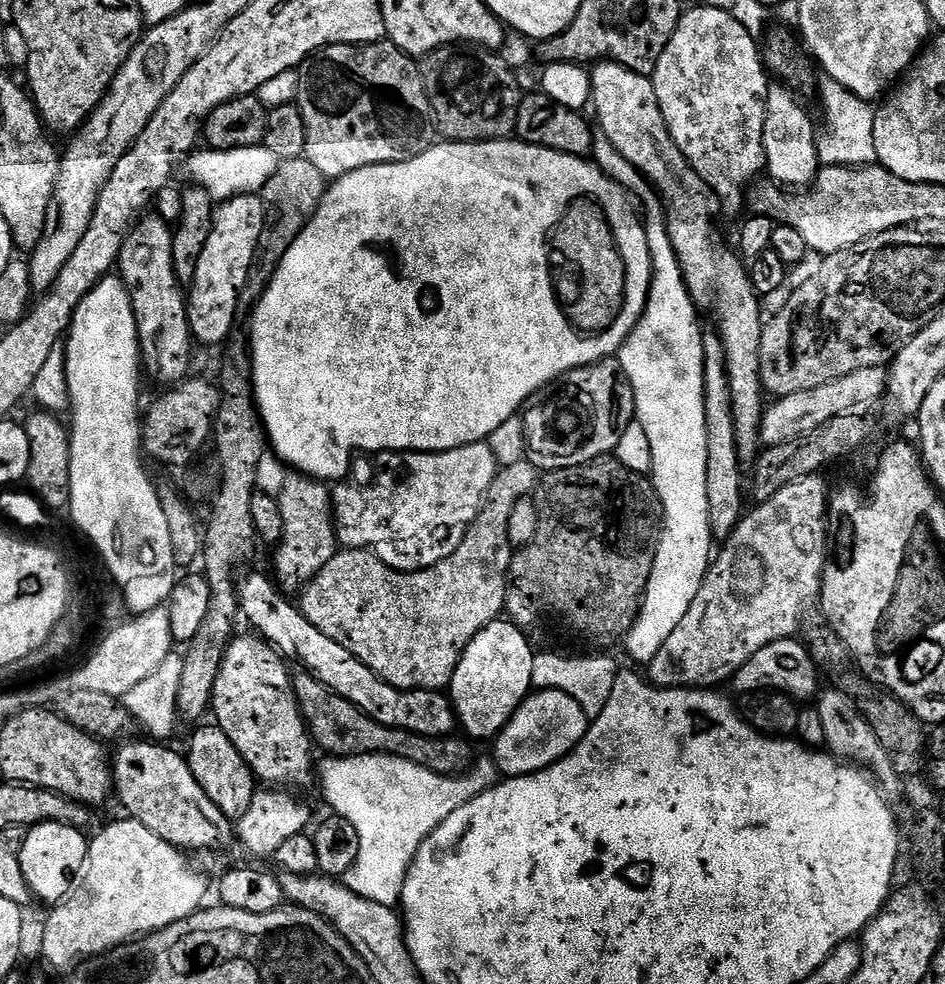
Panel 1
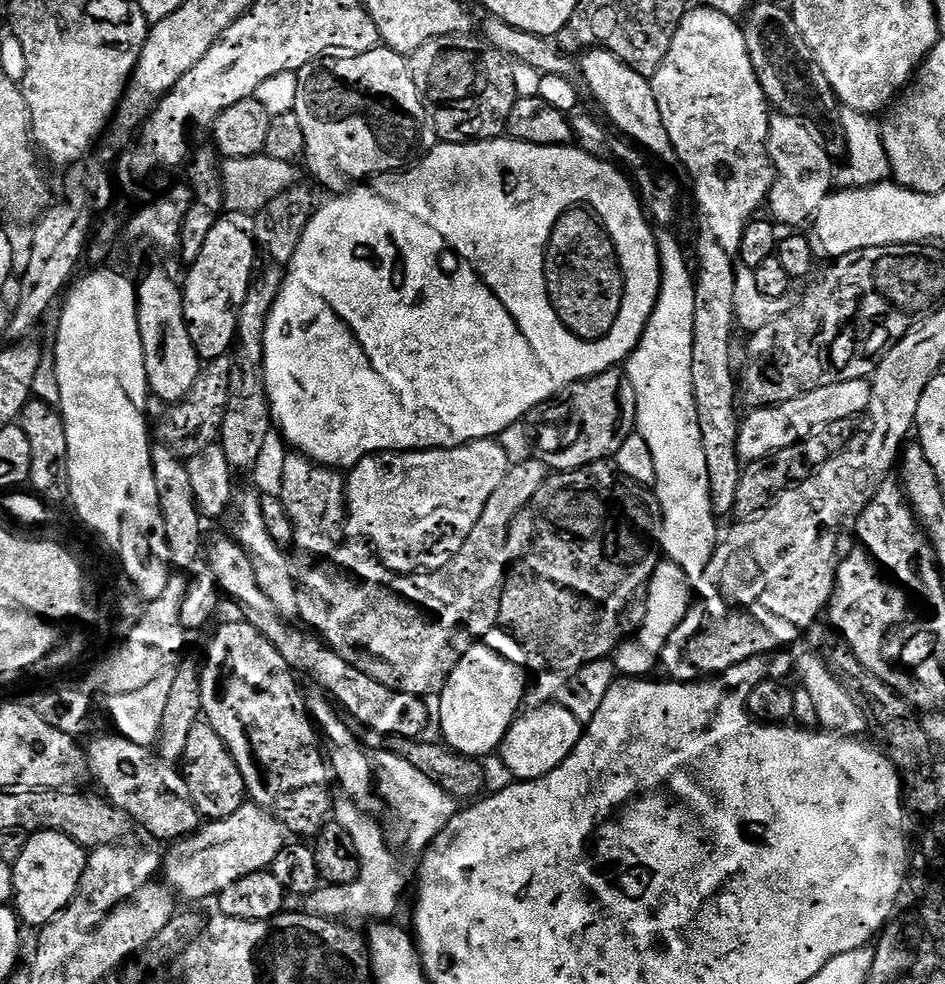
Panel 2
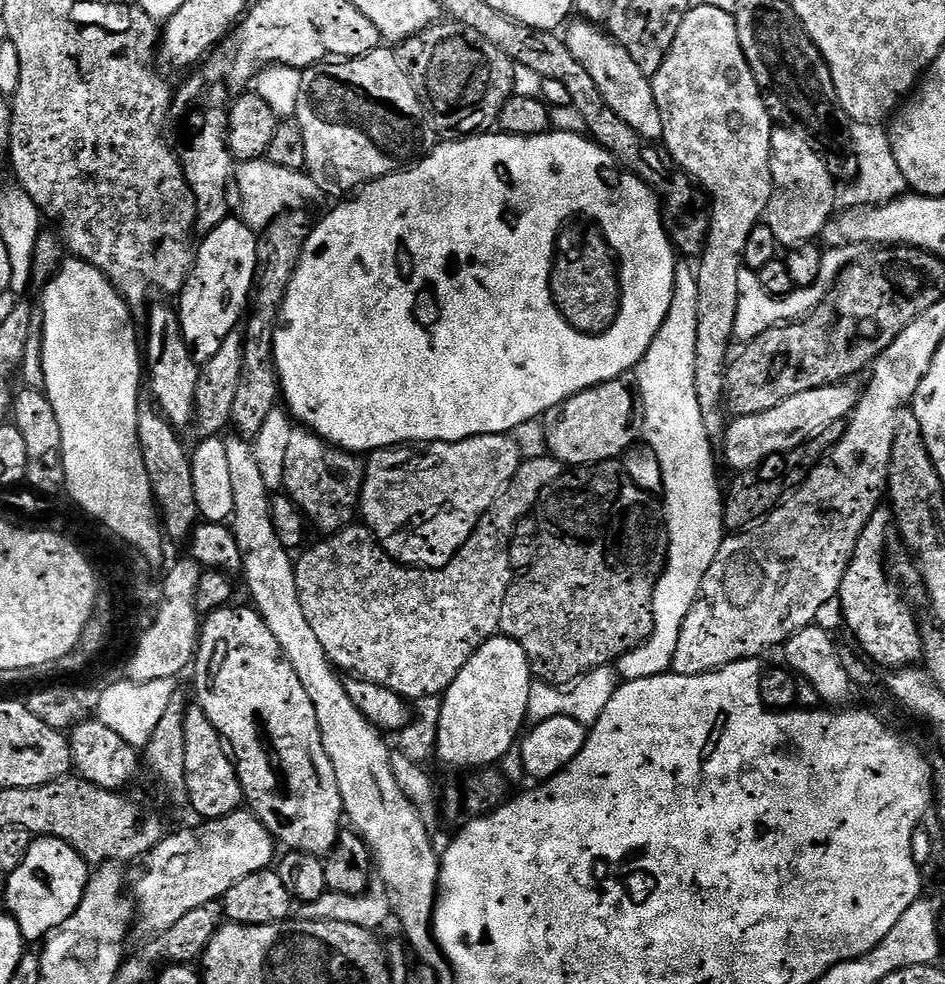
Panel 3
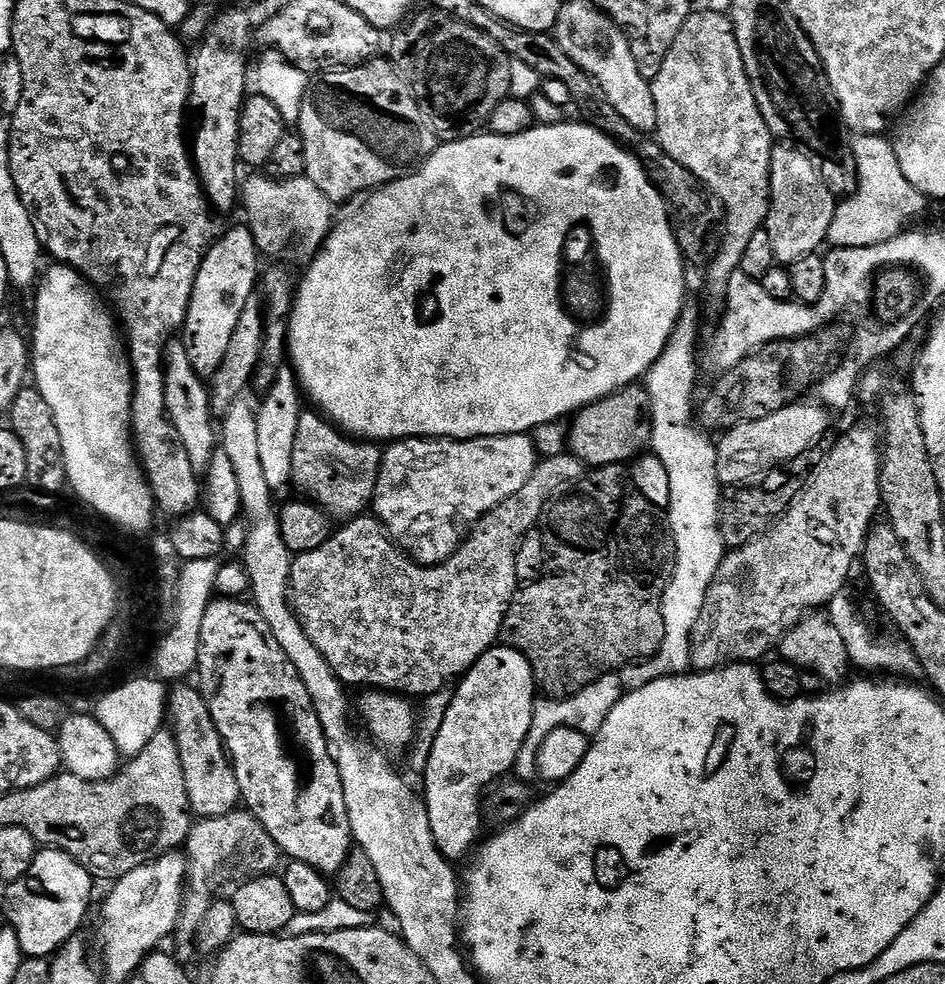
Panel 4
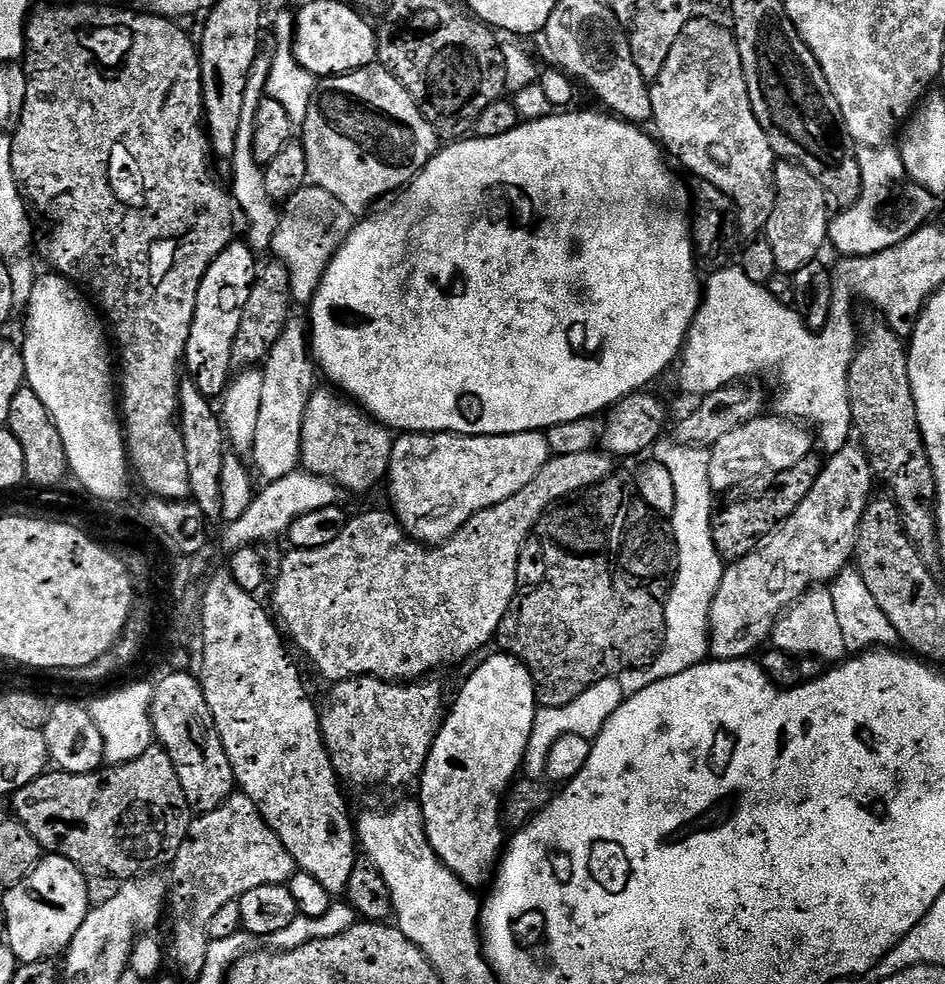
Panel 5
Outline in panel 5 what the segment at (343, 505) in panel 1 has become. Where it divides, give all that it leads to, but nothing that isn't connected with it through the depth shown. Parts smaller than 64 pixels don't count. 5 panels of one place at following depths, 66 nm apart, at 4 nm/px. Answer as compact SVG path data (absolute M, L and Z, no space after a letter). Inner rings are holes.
M413 432L395 437L386 477L388 500L407 536L421 544L442 544L474 514L506 502L550 459L544 432L505 436L463 436L457 432Z

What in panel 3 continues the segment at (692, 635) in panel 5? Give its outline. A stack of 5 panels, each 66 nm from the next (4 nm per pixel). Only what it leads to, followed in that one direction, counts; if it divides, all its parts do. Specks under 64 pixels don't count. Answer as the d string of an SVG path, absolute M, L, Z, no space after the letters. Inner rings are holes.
M677 263L674 298L670 302L666 322L662 322L654 342L650 342L650 350L646 350L634 369L634 384L640 393L642 405L642 440L654 450L654 454L658 454L658 462L662 466L662 512L666 517L668 530L668 563L665 564L664 572L654 590L654 626L650 638L627 652L614 665L620 673L621 681L654 678L665 675L671 669L674 650L678 650L678 634L682 630L682 622L699 597L702 578L706 570L710 570L710 562L714 562L720 543L726 535L722 484L720 488L720 480L716 477L716 460L712 457L714 444L706 434L706 426L702 426L702 406L698 406L698 390L694 390L694 358L698 350L698 282L693 265L688 264L691 263Z

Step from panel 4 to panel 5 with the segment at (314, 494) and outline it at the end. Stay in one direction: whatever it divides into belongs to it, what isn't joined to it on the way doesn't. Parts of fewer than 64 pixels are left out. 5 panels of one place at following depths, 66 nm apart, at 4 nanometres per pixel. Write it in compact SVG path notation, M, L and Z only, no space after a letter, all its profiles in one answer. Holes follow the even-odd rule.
M317 387L306 402L300 443L303 471L321 476L345 493L368 492L387 477L393 443L394 436L389 429L377 424L359 404L331 387Z

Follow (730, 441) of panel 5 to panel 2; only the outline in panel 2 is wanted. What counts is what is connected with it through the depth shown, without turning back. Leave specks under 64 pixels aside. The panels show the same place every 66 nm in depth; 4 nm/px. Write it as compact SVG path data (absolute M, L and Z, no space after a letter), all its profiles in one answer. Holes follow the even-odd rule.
M857 378L810 390L790 402L782 402L772 408L751 409L740 422L738 454L741 461L761 460L786 446L794 446L798 441L810 438L810 434L819 428L830 426L830 422L851 421L852 416L863 417L870 406L871 393L871 383L867 379Z

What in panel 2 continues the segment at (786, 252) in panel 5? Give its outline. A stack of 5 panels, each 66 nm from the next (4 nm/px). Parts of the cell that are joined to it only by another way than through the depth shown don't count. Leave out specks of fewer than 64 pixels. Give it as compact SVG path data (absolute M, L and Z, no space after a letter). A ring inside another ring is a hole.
M773 113L768 120L767 152L772 163L774 185L769 196L769 209L777 223L790 228L807 225L820 211L834 186L834 167L827 149L814 140L811 127L790 115Z

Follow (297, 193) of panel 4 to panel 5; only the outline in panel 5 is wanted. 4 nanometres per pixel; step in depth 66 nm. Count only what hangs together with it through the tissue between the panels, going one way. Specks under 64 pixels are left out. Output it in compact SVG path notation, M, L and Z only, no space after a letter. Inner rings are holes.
M306 186L302 190L298 190L298 194L292 196L288 207L292 208L286 209L284 217L281 220L279 217L278 223L275 225L270 252L276 255L273 257L283 264L288 272L293 301L297 305L304 304L304 306L308 306L311 305L314 294L320 285L320 279L324 277L324 272L332 261L333 252L340 247L344 237L351 232L354 216L346 206L342 206L342 202L338 202L338 198L334 198L334 194L315 186Z

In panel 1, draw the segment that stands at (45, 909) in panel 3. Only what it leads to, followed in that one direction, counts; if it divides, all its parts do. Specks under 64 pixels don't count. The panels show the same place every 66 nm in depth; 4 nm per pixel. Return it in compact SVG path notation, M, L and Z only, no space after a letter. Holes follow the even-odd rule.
M46 822L45 824L33 824L28 828L26 842L22 842L20 851L20 865L22 866L22 878L26 880L26 886L32 891L37 901L55 906L65 900L78 874L82 870L82 862L86 862L89 837L81 829L73 824L59 824L58 822Z

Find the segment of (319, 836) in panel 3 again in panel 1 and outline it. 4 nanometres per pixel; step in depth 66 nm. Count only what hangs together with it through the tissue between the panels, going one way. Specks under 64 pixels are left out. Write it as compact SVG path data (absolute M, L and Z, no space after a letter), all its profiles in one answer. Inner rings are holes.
M237 635L229 644L214 682L211 715L261 785L276 790L313 787L314 743L296 701L289 665L267 640L251 635Z

